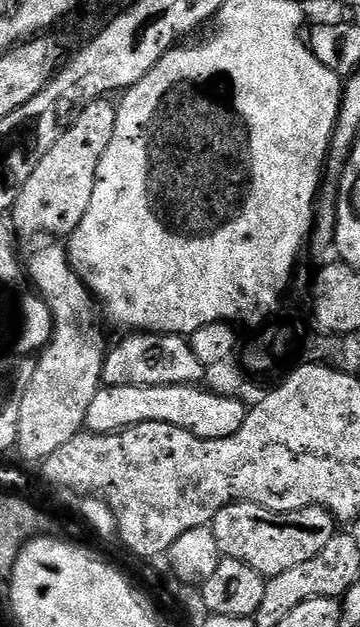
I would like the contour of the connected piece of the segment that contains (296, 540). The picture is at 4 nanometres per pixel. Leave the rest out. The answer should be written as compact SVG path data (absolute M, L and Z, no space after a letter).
M238 500L223 506L215 514L211 525L215 541L222 557L230 556L255 570L266 578L283 574L283 570L292 570L302 562L308 562L331 542L338 531L338 521L326 508L304 508L294 512L276 512L267 510L249 500Z

